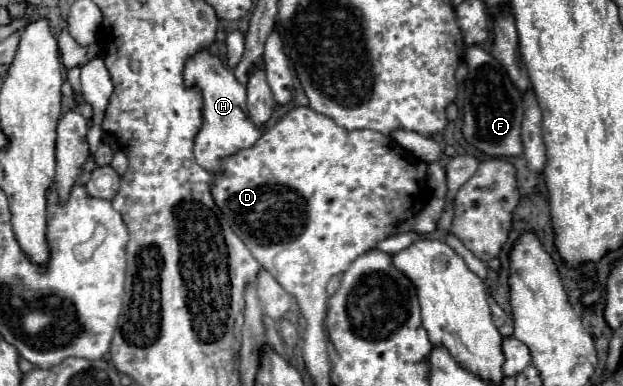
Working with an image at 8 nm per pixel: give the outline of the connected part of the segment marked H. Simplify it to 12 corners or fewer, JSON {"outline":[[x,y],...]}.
{"outline":[[201,49],[185,85],[203,93],[193,153],[203,169],[251,147],[245,85],[223,57]]}

